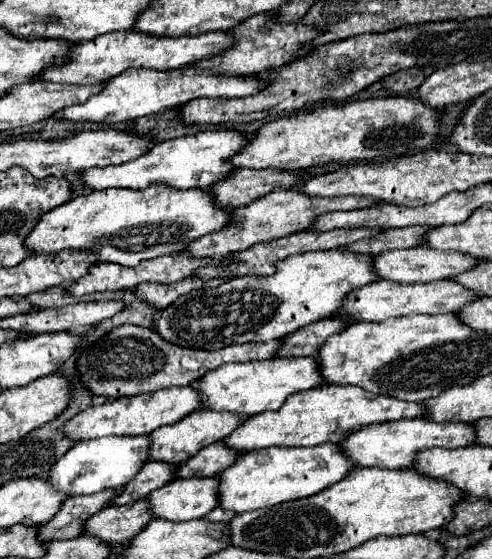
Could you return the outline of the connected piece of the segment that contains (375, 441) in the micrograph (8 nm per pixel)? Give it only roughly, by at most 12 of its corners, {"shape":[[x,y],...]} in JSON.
{"shape":[[402,418],[340,446],[360,468],[412,468],[428,448],[476,442],[464,422]]}

